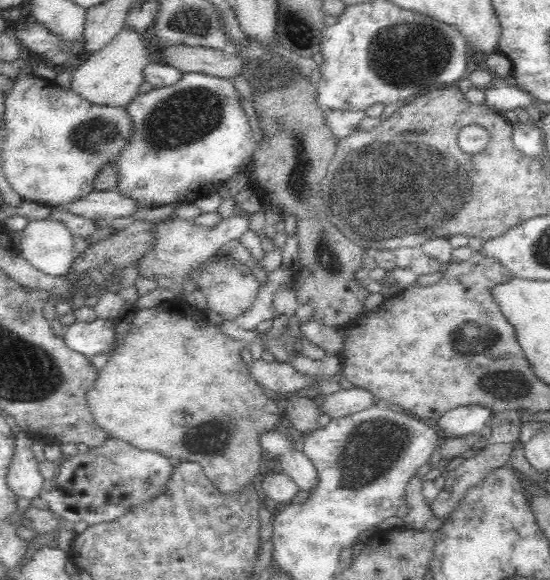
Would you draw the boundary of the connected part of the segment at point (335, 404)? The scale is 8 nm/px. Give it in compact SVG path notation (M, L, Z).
M364 388L340 389L334 394L318 399L319 410L330 418L348 416L375 405L375 397Z

